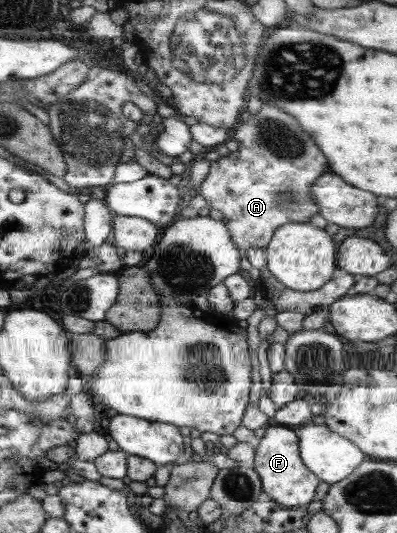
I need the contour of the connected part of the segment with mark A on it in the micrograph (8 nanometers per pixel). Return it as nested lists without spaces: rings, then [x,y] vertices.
[[[261,106],[258,113],[242,122],[237,127],[234,127],[233,130],[230,136],[240,142],[238,150],[231,151],[228,155],[219,157],[210,162],[208,173],[201,184],[199,184],[197,193],[201,198],[205,199],[209,209],[213,208],[213,210],[219,210],[219,212],[221,212],[221,221],[227,225],[232,242],[236,244],[237,250],[246,252],[249,248],[265,249],[265,246],[268,246],[268,242],[271,240],[272,234],[281,225],[287,225],[290,222],[307,223],[310,216],[318,213],[319,205],[317,205],[315,195],[311,193],[311,186],[315,184],[316,178],[321,176],[321,172],[323,172],[323,168],[325,168],[325,158],[323,158],[323,154],[315,148],[313,140],[309,138],[308,131],[304,130],[303,126],[300,126],[300,123],[297,122],[292,115],[285,114],[284,111],[281,112],[281,110],[273,108],[273,106]]]

